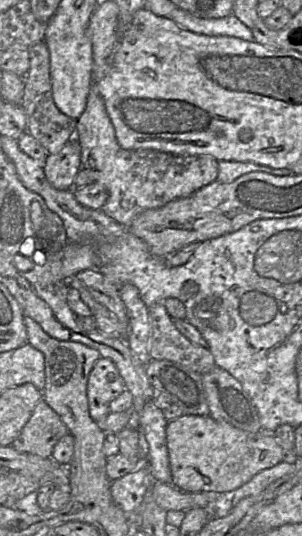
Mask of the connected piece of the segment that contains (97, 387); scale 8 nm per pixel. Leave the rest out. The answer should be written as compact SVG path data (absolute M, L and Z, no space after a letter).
M100 357L88 378L87 398L91 418L99 422L110 413L109 404L127 388L115 364Z

